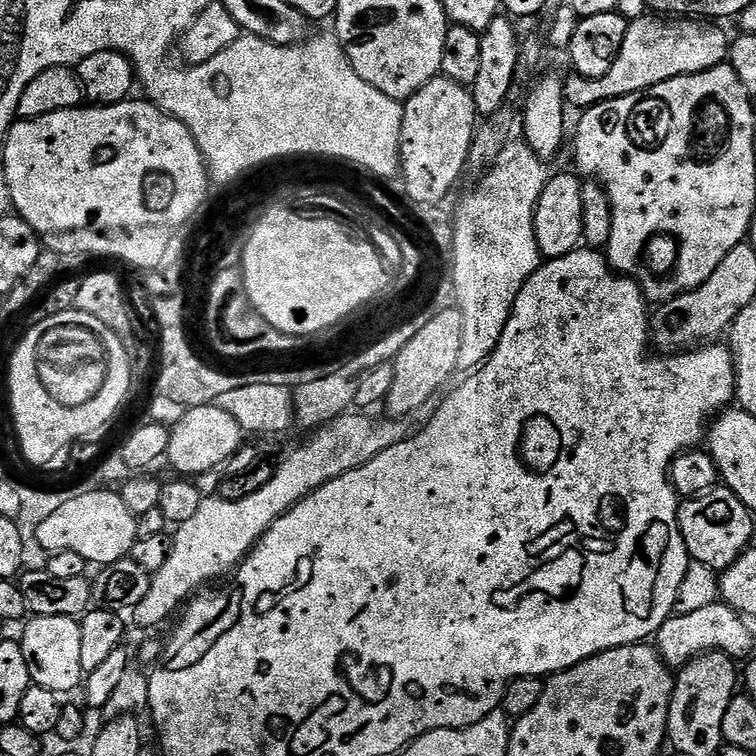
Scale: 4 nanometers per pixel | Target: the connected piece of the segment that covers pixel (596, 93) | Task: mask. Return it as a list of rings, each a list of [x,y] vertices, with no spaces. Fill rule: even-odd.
[[[654,14],[631,21],[609,72],[600,79],[570,75],[566,84],[569,102],[583,110],[604,100],[640,93],[670,78],[705,72],[725,63],[730,56],[731,39],[716,24],[719,23],[702,18],[669,18]]]

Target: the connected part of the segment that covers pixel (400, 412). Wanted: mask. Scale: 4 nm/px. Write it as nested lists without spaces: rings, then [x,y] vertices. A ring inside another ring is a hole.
[[[453,306],[436,318],[431,319],[396,356],[392,369],[394,370],[394,384],[390,386],[390,392],[386,401],[387,415],[392,418],[408,418],[411,412],[416,412],[455,372],[458,372],[458,350],[462,350],[462,314],[459,307]]]

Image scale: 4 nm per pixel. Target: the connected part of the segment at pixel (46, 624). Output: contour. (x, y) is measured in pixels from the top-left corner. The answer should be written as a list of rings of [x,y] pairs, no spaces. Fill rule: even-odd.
[[[32,616],[24,626],[24,636],[19,637],[19,642],[26,654],[26,666],[30,666],[33,685],[61,694],[72,692],[75,688],[77,691],[86,676],[82,670],[82,630],[79,619],[71,616]]]

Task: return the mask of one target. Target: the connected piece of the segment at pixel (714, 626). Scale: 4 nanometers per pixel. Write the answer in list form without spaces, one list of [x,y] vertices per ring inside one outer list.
[[[717,602],[705,606],[702,610],[693,610],[691,614],[673,614],[655,634],[654,647],[664,663],[673,670],[685,668],[693,656],[704,652],[725,652],[733,658],[747,657],[753,651],[752,628],[741,613],[730,605]]]

